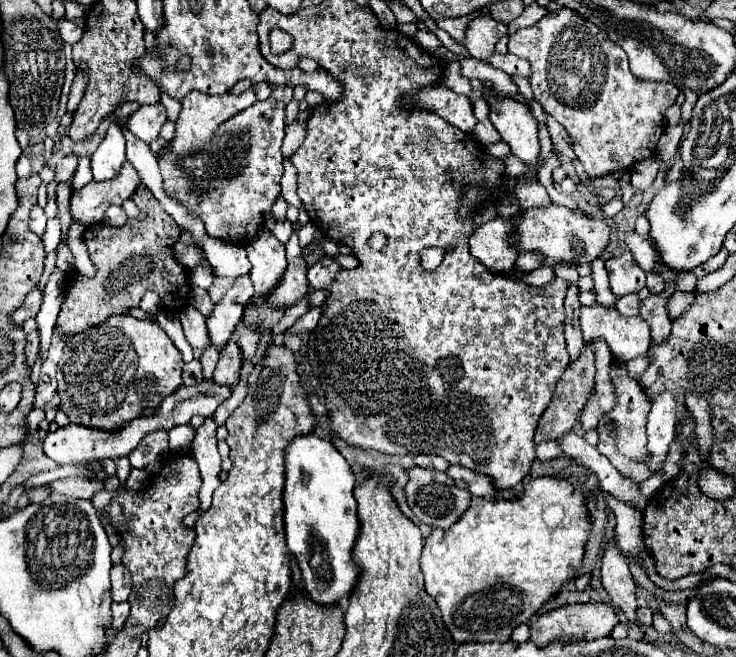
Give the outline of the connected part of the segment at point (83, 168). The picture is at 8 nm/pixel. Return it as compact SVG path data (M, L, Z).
M81 158L81 160L79 160L79 166L77 166L77 172L75 172L75 176L73 176L71 188L73 188L73 190L79 190L79 188L83 188L85 184L89 184L91 180L93 180L93 176L90 159Z

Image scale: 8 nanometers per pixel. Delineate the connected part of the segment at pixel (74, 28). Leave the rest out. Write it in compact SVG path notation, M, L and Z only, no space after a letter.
M67 18L57 20L57 28L59 28L61 38L63 38L65 44L75 44L75 42L83 36L83 28L79 28L77 24L73 24L73 22L67 20Z

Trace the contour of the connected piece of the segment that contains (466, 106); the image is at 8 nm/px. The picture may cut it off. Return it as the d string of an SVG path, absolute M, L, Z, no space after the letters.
M445 84L419 92L419 104L433 108L433 112L439 112L443 120L455 124L463 132L473 132L477 124L477 118L473 116L473 102L465 94L455 94Z

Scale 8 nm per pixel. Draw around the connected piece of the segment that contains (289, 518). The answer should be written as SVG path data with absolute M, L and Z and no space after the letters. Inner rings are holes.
M301 434L291 440L285 448L285 490L283 490L283 504L285 504L285 534L287 546L291 554L297 558L299 568L303 572L305 590L313 600L319 604L339 604L355 586L359 576L359 566L351 560L353 542L359 532L357 520L357 502L353 498L355 488L355 474L347 460L339 454L339 450L325 438L315 434Z

